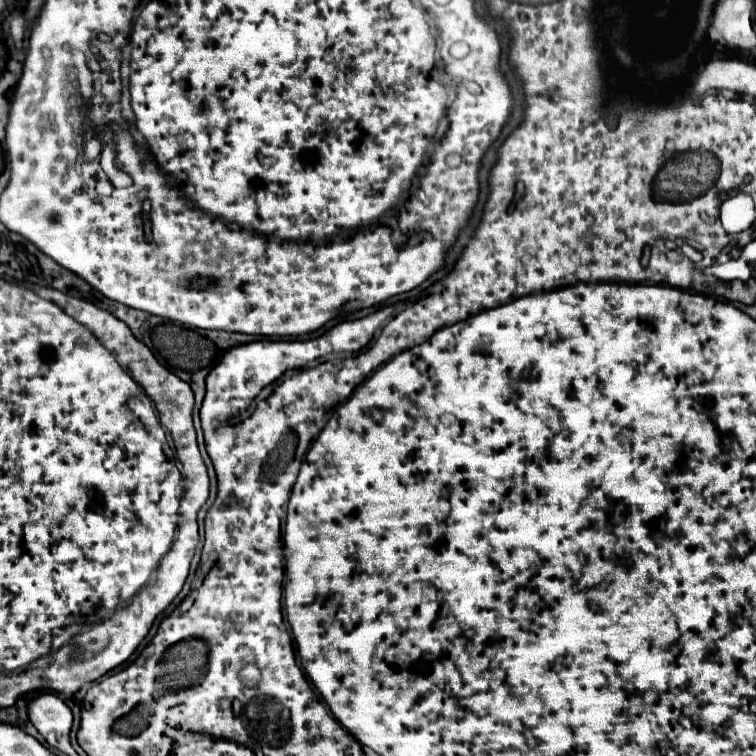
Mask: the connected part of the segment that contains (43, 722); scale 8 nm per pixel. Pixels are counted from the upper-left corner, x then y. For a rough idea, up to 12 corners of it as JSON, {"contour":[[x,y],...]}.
{"contour":[[45,693],[29,703],[29,721],[49,745],[71,733],[73,713]]}

